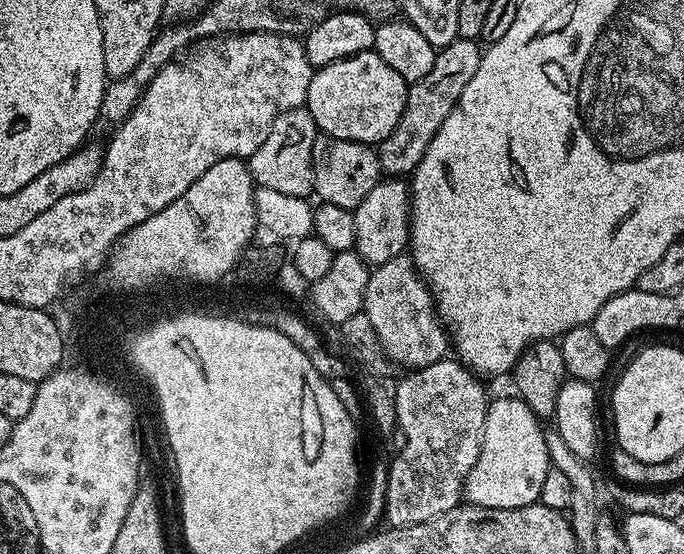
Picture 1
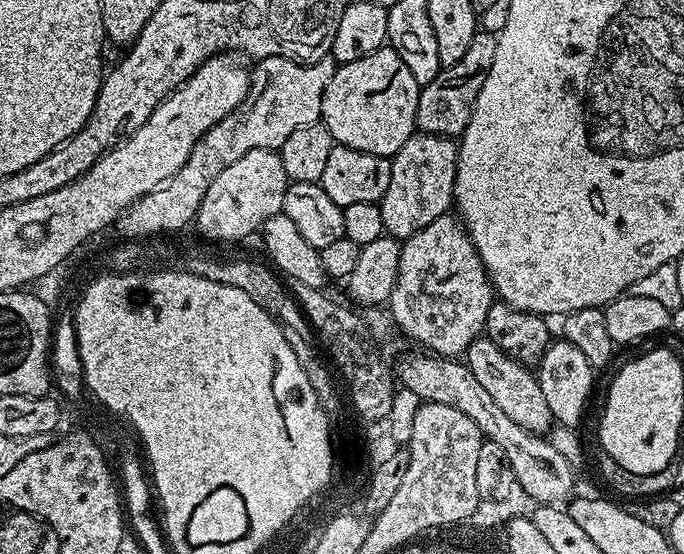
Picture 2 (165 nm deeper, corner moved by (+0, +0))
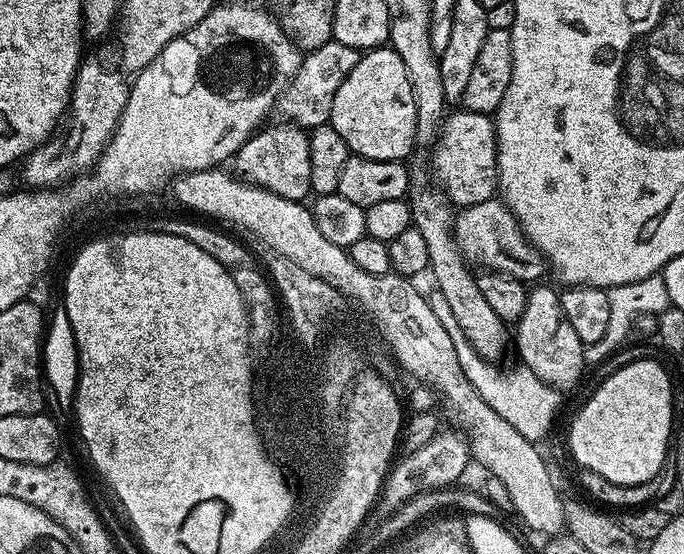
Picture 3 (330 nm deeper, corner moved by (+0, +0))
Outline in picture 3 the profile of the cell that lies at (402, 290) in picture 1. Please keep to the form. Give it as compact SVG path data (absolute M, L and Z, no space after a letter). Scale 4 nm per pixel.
M493 198L478 202L469 208L460 208L454 216L454 239L461 255L468 262L476 260L475 267L489 272L501 272L515 280L531 282L546 272L546 261L532 243L525 238L520 223L508 205Z

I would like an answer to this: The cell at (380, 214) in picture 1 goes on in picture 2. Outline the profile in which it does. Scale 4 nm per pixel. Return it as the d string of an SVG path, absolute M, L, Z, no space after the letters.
M415 131L391 157L390 186L378 201L385 233L403 242L418 230L430 226L434 218L449 215L456 195L454 178L458 170L458 144L455 139Z

